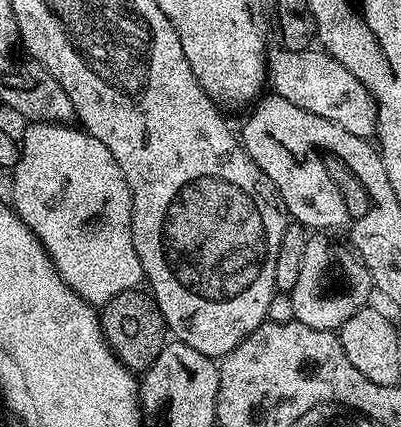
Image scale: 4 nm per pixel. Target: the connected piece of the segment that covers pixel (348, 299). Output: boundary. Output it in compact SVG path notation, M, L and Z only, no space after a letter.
M316 233L309 238L298 281L290 294L294 301L295 322L310 325L310 329L339 332L340 326L350 321L356 310L369 302L368 294L373 294L374 288L360 256L343 242L335 243L332 239L335 238L324 233Z

